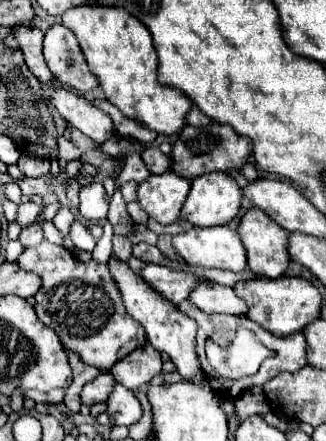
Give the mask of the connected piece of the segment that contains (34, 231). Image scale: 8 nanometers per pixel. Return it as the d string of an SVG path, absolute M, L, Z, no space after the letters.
M36 224L25 227L18 237L25 248L39 244L42 239L43 230L40 225Z

